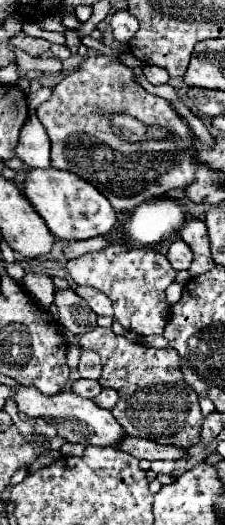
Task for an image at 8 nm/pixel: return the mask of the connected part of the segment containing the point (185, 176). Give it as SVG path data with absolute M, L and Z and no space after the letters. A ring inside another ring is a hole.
M89 56L83 60L83 64L71 72L61 84L55 86L49 100L45 100L37 108L37 118L45 126L47 136L51 140L51 166L59 170L69 170L81 176L83 180L91 182L109 202L115 210L133 210L135 206L161 198L165 192L173 188L187 188L193 182L195 170L199 164L195 162L195 150L191 148L193 136L191 128L183 118L177 116L177 112L171 108L171 104L159 96L153 96L145 92L135 82L135 74L123 66L121 62L109 58L109 56ZM111 112L127 112L149 126L165 126L171 132L175 132L175 138L171 140L147 140L147 142L125 142L123 138L115 136L111 130Z

